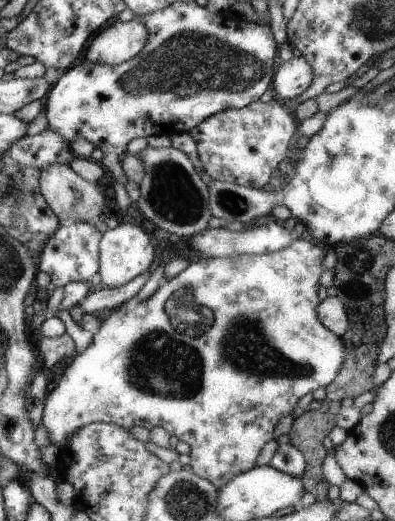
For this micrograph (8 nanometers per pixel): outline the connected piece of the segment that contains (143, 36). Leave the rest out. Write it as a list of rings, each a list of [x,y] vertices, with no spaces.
[[[136,18],[124,23],[116,20],[96,34],[90,41],[86,52],[84,52],[84,58],[91,62],[106,65],[120,65],[137,56],[144,49],[148,40],[149,31]]]

